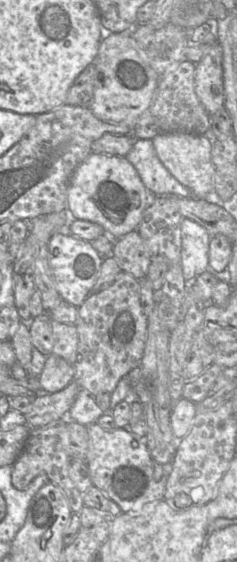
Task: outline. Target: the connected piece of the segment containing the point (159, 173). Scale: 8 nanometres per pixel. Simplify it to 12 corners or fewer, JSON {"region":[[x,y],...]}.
{"region":[[151,139],[125,158],[153,197],[193,197],[161,163]]}

